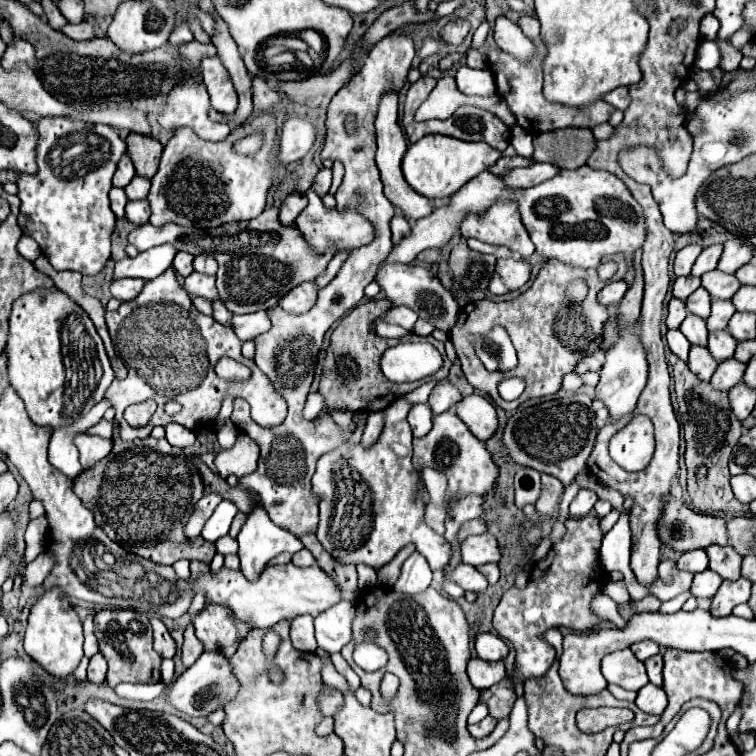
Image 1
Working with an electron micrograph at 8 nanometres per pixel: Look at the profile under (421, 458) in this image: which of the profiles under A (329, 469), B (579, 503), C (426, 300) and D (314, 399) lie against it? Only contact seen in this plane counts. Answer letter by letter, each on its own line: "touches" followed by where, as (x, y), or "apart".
A: touches (412, 454)
B: apart
C: apart
D: apart

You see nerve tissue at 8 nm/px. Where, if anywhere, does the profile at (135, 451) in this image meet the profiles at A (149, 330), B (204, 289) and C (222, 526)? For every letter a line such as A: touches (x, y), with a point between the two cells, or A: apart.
A: touches (132, 439)
B: apart
C: touches (206, 539)

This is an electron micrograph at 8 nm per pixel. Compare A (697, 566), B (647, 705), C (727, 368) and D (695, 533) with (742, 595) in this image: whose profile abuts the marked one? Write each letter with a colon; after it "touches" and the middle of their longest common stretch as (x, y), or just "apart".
A: apart
B: apart
C: apart
D: apart

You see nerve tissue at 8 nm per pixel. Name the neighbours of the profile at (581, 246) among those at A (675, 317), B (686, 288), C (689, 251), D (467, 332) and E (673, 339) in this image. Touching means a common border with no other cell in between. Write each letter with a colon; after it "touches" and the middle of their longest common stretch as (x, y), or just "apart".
A: apart
B: apart
C: apart
D: touches (571, 265)
E: apart

